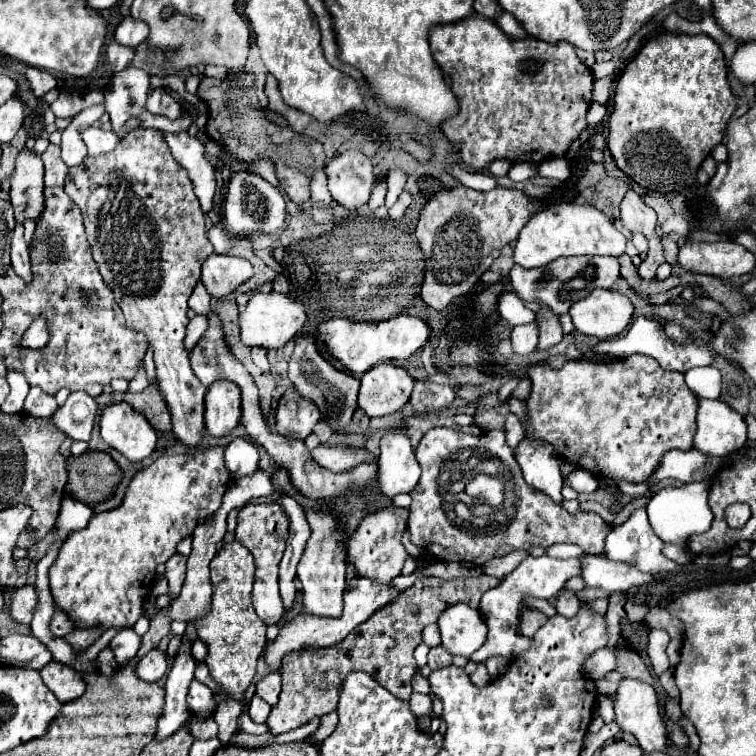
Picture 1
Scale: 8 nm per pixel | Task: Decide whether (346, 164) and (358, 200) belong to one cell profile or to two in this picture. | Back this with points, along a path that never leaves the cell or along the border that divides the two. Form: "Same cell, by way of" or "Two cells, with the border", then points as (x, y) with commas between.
Same cell, by way of (351, 182)

